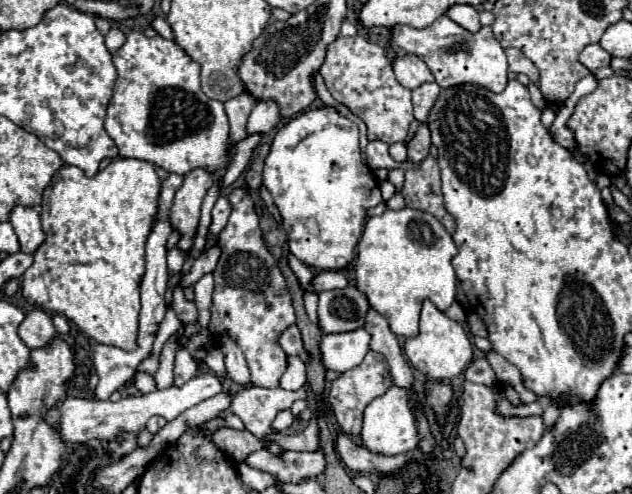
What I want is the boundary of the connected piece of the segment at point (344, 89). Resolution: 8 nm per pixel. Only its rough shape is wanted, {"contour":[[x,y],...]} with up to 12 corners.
{"contour":[[337,37],[321,75],[369,139],[405,141],[413,91],[385,49]]}

